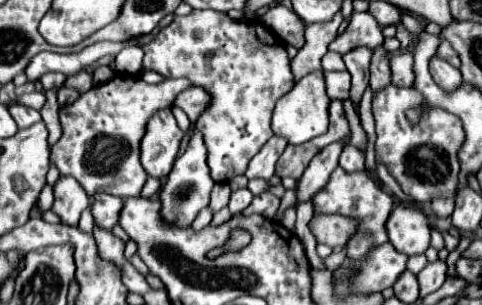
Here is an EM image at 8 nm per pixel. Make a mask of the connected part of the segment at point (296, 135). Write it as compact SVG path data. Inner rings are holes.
M324 70L310 72L304 78L300 78L294 84L294 88L276 102L274 116L272 116L272 130L274 134L288 138L290 144L308 142L328 130L328 106L330 106L330 98L324 86Z

